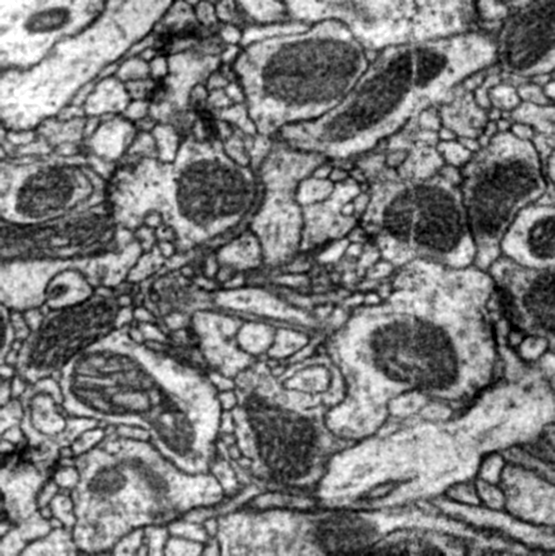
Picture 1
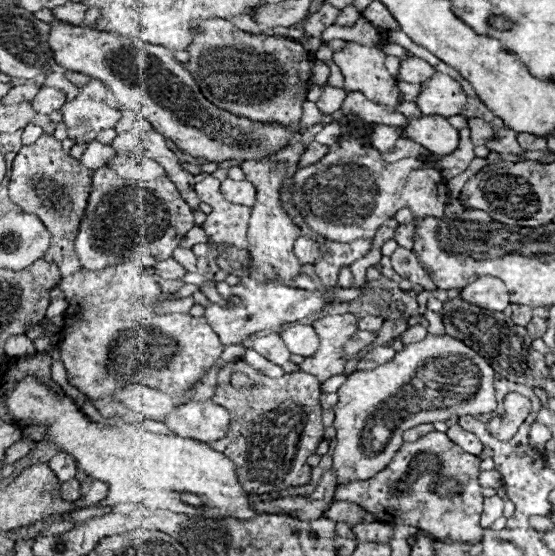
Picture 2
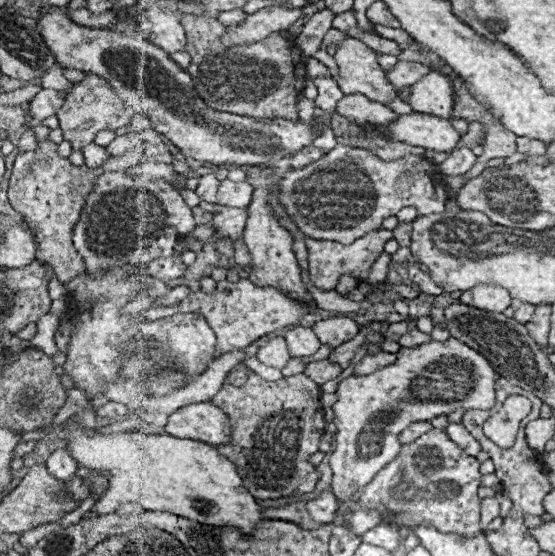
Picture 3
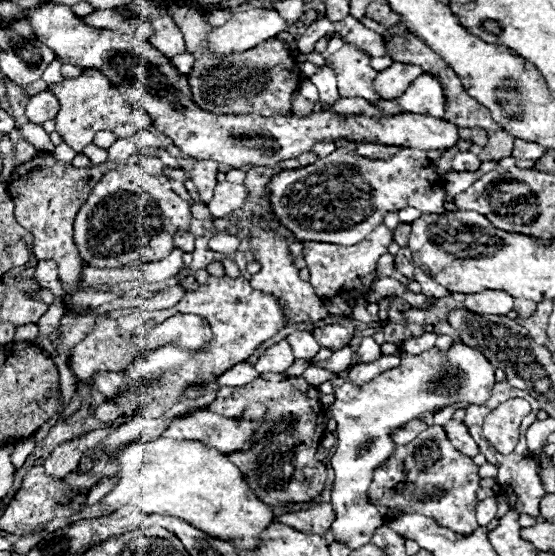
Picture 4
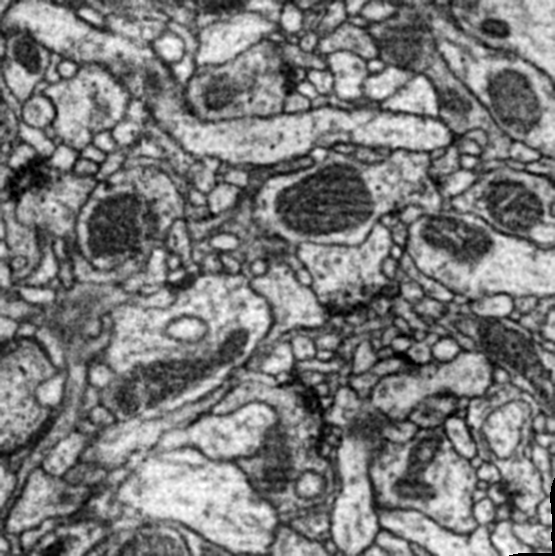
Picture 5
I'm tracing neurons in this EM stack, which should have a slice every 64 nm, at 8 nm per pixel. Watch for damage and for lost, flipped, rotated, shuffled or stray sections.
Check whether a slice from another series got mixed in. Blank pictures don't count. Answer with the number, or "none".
none

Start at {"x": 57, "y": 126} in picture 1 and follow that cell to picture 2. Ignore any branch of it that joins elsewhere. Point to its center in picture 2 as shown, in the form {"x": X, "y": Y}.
{"x": 481, "y": 133}

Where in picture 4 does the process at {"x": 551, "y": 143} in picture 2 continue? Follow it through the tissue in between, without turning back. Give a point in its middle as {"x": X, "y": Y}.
{"x": 554, "y": 161}

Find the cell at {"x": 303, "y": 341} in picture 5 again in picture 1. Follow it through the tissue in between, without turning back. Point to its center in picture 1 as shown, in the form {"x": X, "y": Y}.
{"x": 254, "y": 338}

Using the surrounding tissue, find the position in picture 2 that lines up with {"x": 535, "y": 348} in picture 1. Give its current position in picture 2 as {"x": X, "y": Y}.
{"x": 19, "y": 348}

